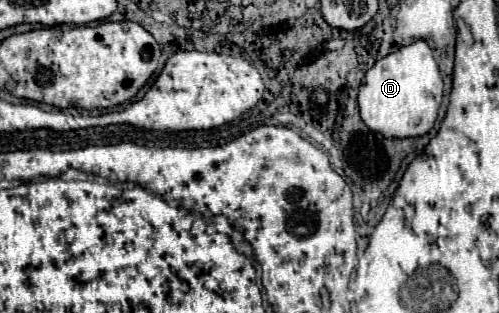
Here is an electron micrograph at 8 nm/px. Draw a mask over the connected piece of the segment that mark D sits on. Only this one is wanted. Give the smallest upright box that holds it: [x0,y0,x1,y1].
[359,41,443,137]

